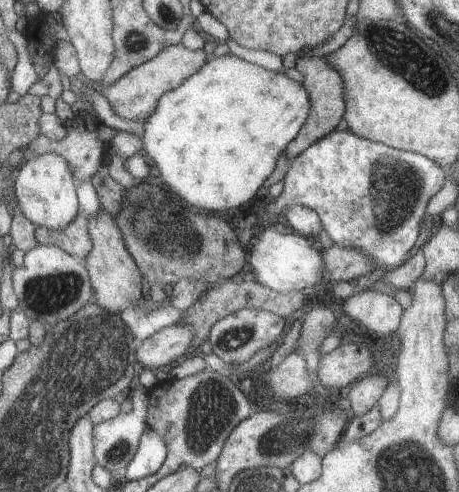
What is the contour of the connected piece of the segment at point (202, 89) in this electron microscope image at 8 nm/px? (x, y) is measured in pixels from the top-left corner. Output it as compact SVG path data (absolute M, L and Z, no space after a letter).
M233 54L214 57L207 61L193 76L185 79L185 82L181 86L161 96L153 114L150 114L148 120L144 122L145 133L142 137L144 144L142 152L145 152L146 159L152 165L153 172L161 178L161 182L167 182L169 188L175 190L173 198L185 198L187 204L191 204L193 208L203 210L203 212L216 214L219 212L221 214L225 210L237 210L241 204L245 204L245 202L251 200L257 190L263 186L263 182L273 174L277 158L286 150L289 142L299 134L301 127L305 124L309 116L310 108L311 101L305 87L287 77L283 72L265 69L260 65L248 62Z

